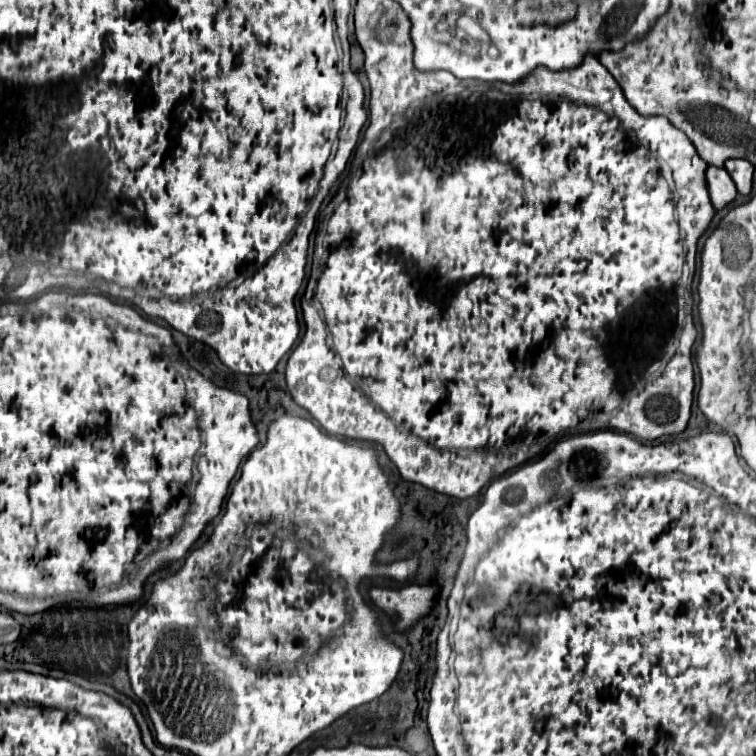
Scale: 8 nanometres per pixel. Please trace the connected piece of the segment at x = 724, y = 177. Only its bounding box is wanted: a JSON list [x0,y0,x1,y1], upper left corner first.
[706,166,736,210]

